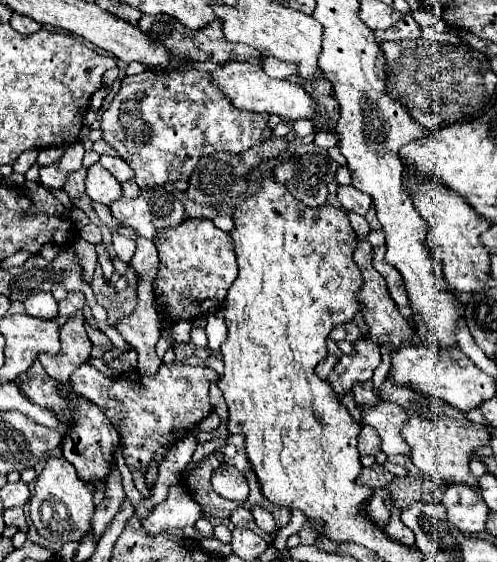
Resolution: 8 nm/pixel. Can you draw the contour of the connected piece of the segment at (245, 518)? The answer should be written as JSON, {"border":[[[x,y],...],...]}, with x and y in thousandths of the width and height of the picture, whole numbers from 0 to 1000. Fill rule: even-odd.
{"border":[[[477,904],[477,907],[469,907],[465,918],[461,918],[461,925],[465,925],[477,940],[497,940],[497,943],[521,950],[521,954],[529,950],[529,943],[513,932],[513,922],[509,922],[509,915],[505,915],[501,904]]]}

